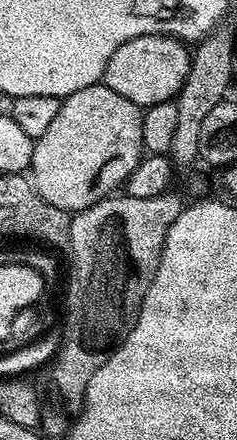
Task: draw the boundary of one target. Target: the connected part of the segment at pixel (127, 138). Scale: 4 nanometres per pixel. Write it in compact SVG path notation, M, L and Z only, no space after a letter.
M104 83L89 85L63 97L59 113L44 130L44 135L37 137L34 143L29 172L34 173L32 184L38 194L52 207L71 215L100 203L105 197L114 197L142 162L142 114L143 110L132 103L132 99L116 95L116 91L112 91Z

